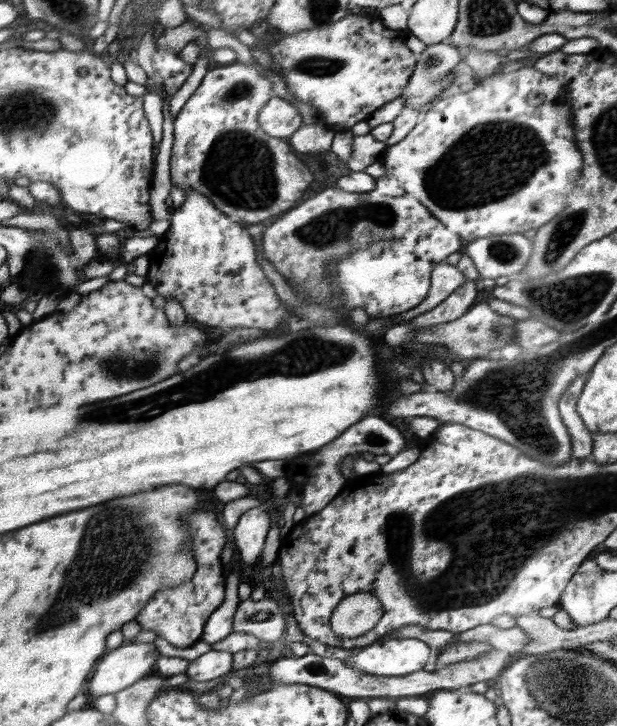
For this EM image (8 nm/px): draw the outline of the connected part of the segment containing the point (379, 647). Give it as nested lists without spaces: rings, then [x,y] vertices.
[[[390,638],[358,648],[344,664],[364,674],[402,677],[424,669],[430,652],[430,645],[417,638]]]

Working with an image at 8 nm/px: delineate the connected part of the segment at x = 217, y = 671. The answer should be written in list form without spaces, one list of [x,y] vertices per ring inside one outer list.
[[[212,650],[190,662],[185,670],[188,678],[204,682],[224,676],[234,666],[234,655],[228,651]]]

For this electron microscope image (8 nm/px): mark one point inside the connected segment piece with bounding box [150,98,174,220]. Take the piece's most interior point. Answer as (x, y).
(161, 185)

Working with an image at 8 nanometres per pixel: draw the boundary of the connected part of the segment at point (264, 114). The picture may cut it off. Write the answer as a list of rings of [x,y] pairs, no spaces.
[[[270,97],[258,113],[258,122],[268,136],[286,138],[294,134],[303,125],[298,108],[286,99]]]

